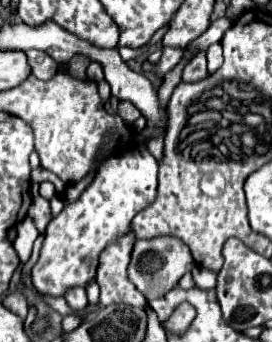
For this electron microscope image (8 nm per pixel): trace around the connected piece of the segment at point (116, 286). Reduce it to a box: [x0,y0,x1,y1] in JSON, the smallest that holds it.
[98,231,146,307]

